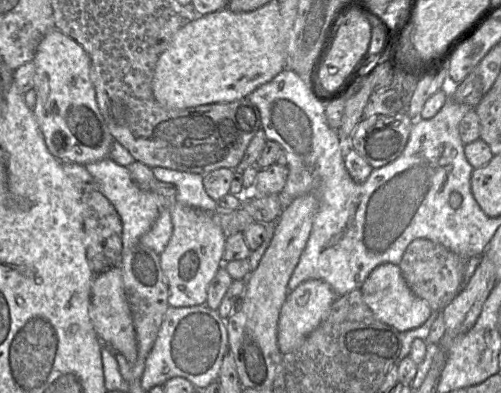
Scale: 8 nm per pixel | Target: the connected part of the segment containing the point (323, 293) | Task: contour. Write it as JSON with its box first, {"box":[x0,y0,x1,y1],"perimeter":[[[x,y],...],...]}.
{"box":[277,279,337,354],"perimeter":[[[309,279],[289,292],[283,303],[279,320],[277,341],[282,354],[295,349],[327,316],[333,302],[337,299],[331,286],[320,279]]]}

